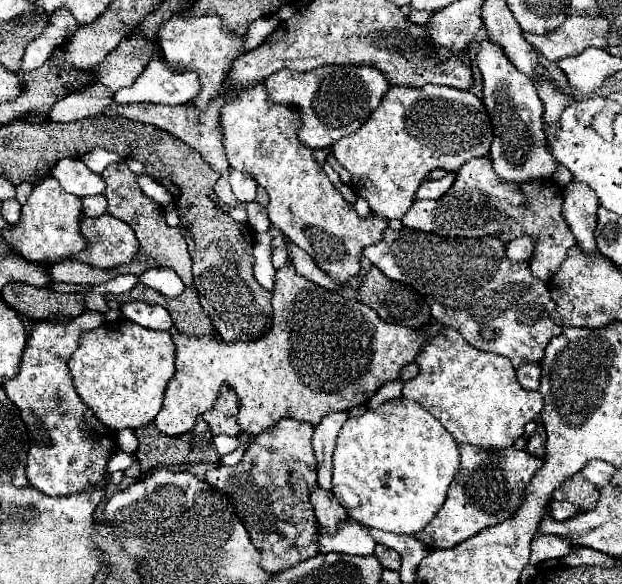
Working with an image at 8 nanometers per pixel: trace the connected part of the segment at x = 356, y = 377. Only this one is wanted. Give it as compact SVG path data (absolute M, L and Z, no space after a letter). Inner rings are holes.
M288 262L276 272L276 288L272 292L272 328L256 342L224 342L218 338L194 338L184 334L174 334L176 344L176 374L170 378L164 394L162 410L156 416L156 426L168 436L180 436L194 426L194 418L212 408L218 388L228 384L240 400L238 424L242 432L260 434L282 418L296 418L310 424L318 424L330 412L346 412L352 406L366 404L376 390L400 376L404 364L414 362L422 346L430 338L442 332L440 322L426 324L422 328L404 328L398 324L388 324L378 318L378 314L356 298L344 298L338 292L328 292L314 282L298 276Z

